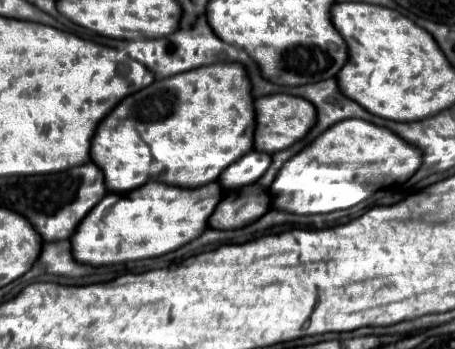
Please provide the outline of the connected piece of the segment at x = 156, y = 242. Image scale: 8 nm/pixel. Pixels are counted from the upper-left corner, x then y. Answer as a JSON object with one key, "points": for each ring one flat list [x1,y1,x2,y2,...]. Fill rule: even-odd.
{"points":[[150,181,128,193,108,193,78,225,72,243,72,257,90,267,128,263,160,257,196,239,206,227,208,217,222,199,214,185,180,189]]}

